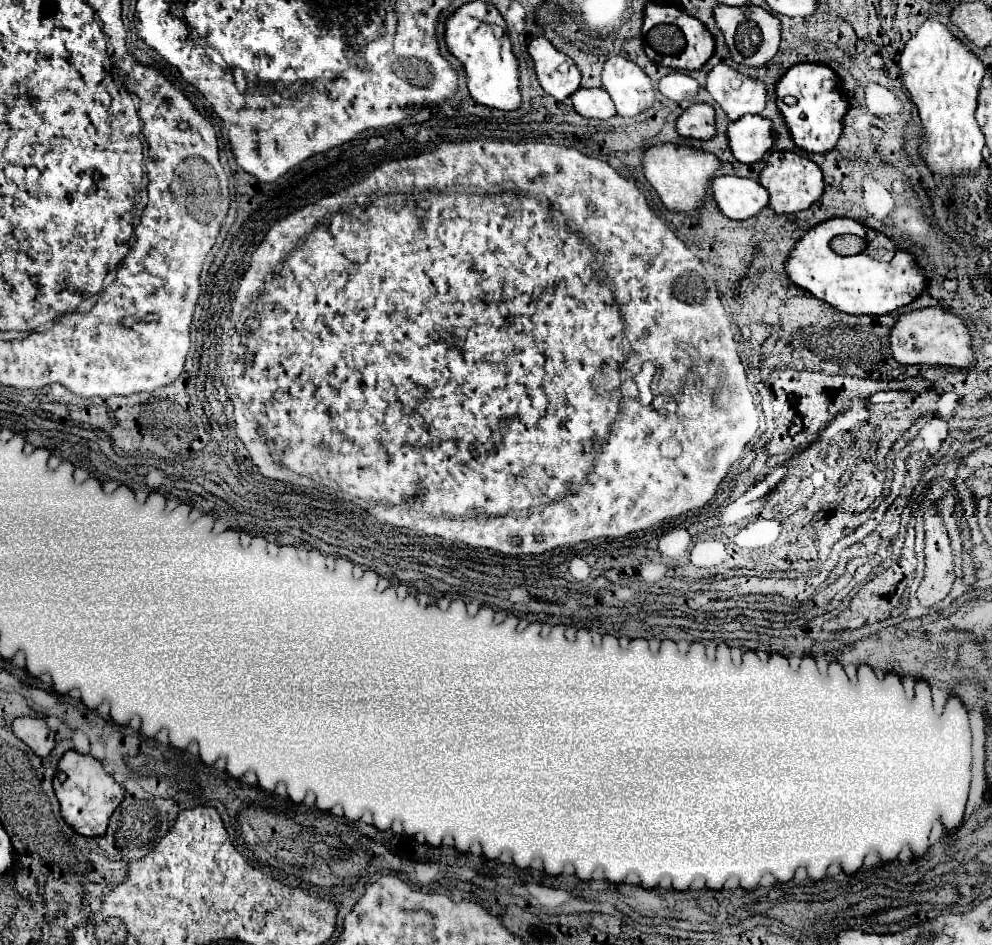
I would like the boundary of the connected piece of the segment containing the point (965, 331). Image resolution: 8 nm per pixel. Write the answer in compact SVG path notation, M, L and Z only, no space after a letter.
M924 308L902 314L890 332L890 348L892 356L900 364L940 364L956 368L976 366L972 332L968 324L960 316L944 308Z

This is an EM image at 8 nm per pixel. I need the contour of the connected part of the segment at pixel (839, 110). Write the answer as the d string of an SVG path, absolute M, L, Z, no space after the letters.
M796 64L776 84L776 92L778 96L792 94L798 98L798 104L794 106L786 106L782 104L782 98L778 98L778 108L784 114L784 120L798 148L806 150L808 154L826 154L838 144L844 130L844 116L852 108L838 72L826 64Z

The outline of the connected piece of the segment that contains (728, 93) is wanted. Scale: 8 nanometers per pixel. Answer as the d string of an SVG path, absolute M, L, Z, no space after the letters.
M718 64L712 68L706 88L730 120L740 120L746 114L760 114L770 96L764 80L758 76L746 76L728 64Z

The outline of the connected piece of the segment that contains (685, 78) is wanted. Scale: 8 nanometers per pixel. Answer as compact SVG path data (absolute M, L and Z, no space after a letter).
M674 70L672 74L664 76L660 82L658 82L658 90L674 100L674 102L682 102L682 100L694 100L698 96L698 90L700 90L700 84L698 80L694 80L688 72L680 72L680 70Z

